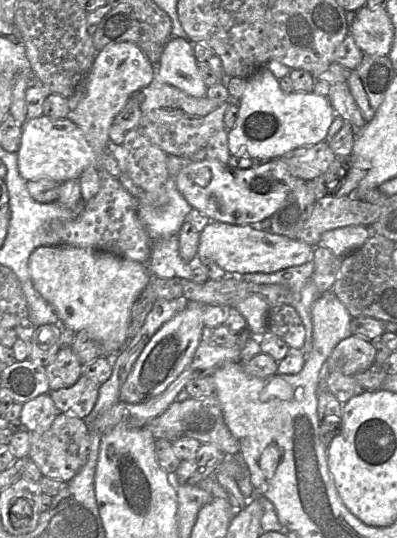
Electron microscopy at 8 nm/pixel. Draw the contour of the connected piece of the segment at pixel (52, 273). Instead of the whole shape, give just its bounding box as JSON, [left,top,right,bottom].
[29,244,151,353]

